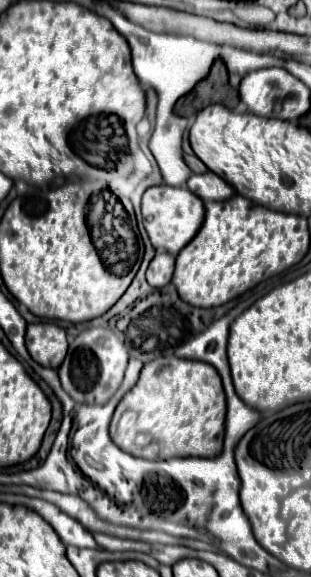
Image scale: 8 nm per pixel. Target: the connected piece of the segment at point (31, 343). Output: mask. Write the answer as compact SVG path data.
M50 322L30 324L26 330L26 348L34 362L58 370L68 350L66 332Z

